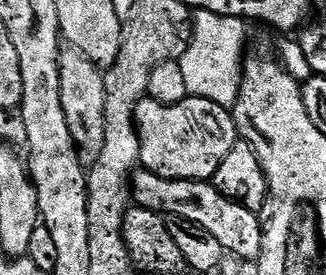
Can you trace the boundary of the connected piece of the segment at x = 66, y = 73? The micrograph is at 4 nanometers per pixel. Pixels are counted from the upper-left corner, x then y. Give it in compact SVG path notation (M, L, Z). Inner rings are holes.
M70 46L60 47L59 69L61 70L61 104L65 106L65 118L69 122L69 134L73 134L73 142L79 151L84 165L91 165L101 158L101 146L105 146L105 82L103 72L81 50Z

